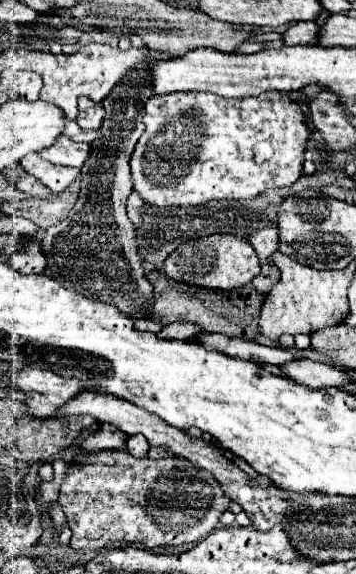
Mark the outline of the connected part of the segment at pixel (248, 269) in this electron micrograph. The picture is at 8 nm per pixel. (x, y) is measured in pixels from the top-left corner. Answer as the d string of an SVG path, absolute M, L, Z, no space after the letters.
M214 235L200 241L184 241L164 263L164 273L178 281L192 287L204 289L220 289L232 291L246 283L250 283L260 273L260 263L256 251L246 239L238 239L232 235Z

